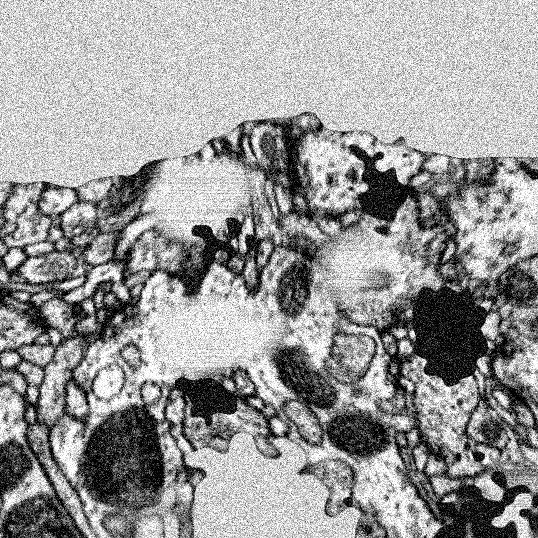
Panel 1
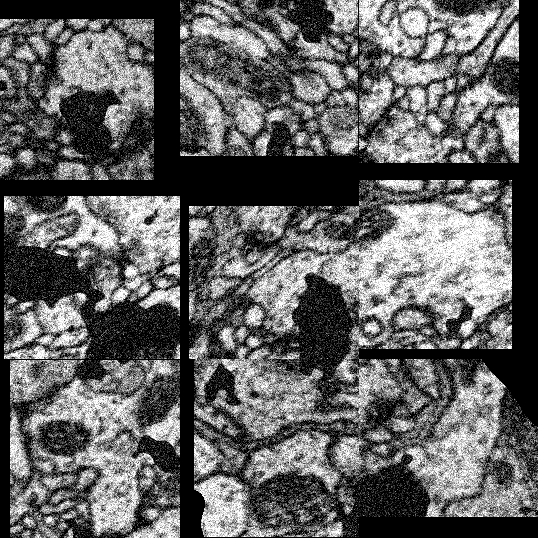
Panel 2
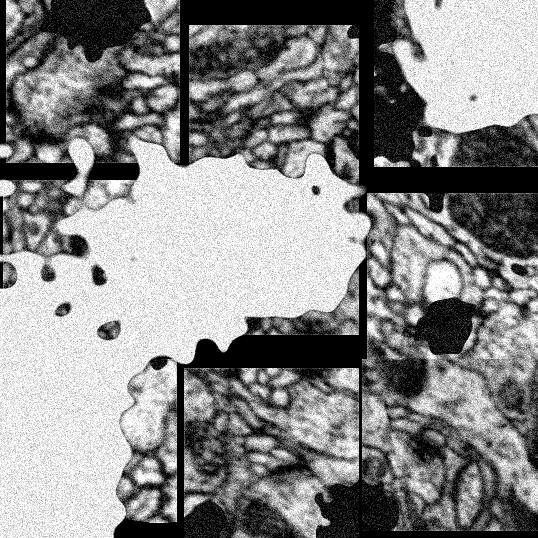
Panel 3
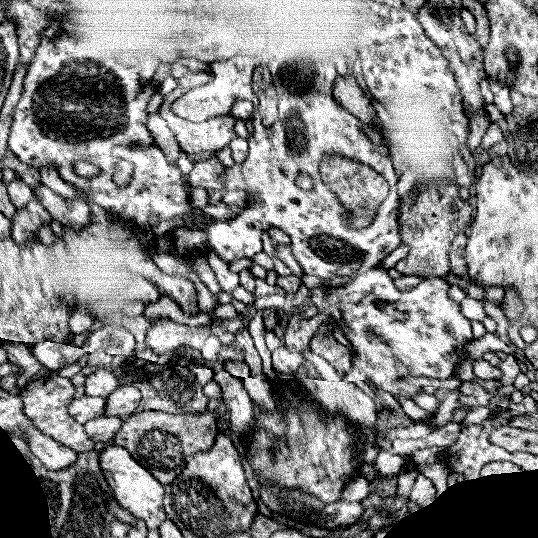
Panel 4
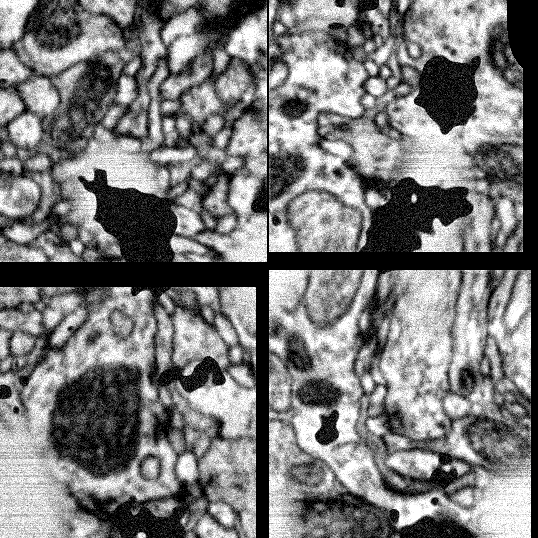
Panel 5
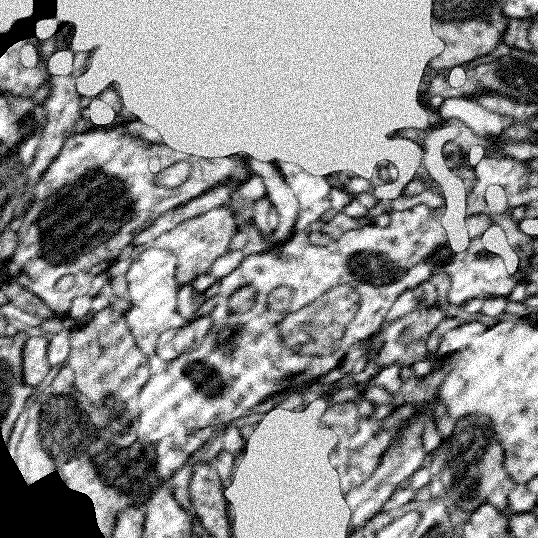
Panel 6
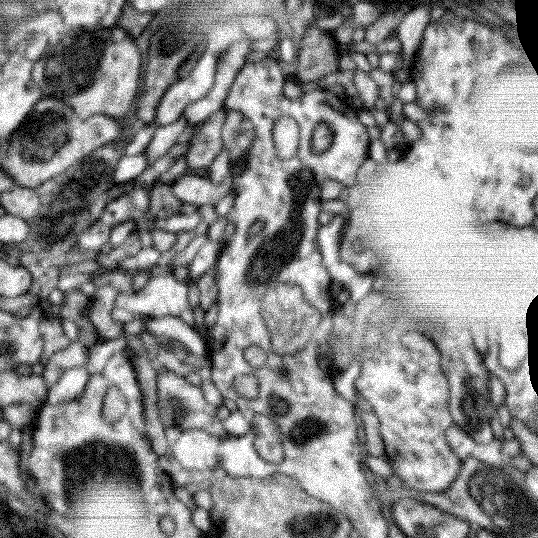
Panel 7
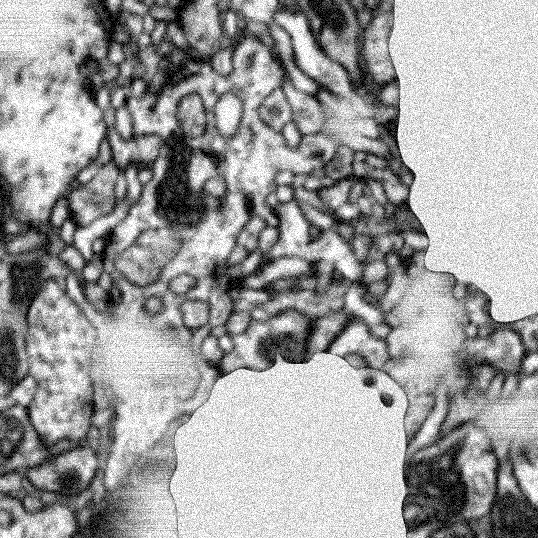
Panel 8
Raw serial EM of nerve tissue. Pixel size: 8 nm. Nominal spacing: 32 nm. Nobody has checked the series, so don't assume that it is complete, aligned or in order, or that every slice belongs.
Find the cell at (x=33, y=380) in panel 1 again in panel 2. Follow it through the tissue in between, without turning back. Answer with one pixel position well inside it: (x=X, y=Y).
(x=435, y=91)

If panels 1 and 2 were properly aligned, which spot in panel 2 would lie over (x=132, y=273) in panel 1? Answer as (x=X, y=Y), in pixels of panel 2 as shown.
(x=334, y=52)

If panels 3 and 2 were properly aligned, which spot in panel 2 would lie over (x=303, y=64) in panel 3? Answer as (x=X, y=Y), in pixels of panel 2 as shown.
(x=314, y=74)

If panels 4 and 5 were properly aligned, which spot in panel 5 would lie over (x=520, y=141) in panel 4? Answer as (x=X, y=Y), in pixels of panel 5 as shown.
(x=501, y=172)

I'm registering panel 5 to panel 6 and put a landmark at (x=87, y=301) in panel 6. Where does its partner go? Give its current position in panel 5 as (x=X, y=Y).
(x=186, y=460)

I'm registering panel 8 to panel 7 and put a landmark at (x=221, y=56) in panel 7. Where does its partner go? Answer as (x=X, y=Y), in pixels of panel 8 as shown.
(x=291, y=37)

